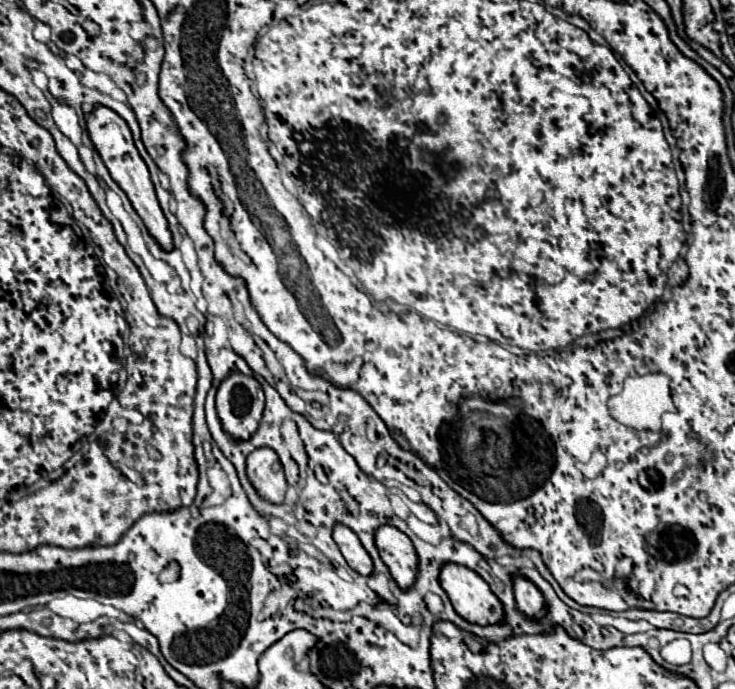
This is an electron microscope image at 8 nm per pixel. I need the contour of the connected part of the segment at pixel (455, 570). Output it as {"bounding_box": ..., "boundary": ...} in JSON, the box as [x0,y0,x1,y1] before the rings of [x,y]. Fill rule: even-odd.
{"bounding_box":[440,563,502,625],"boundary":[[[458,563],[442,565],[440,585],[448,593],[454,609],[470,623],[490,625],[502,619],[502,603],[490,591],[488,583]]]}

